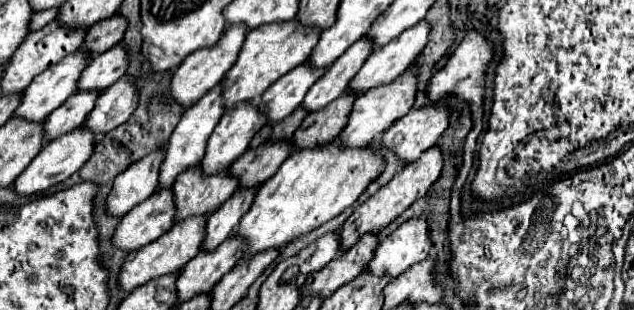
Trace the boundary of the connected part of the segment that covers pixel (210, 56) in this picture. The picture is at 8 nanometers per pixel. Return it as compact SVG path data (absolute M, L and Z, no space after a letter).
M231 24L231 26L225 28L225 32L223 32L223 36L221 36L221 40L217 44L195 50L193 54L189 54L181 62L181 66L173 72L173 78L171 78L171 94L183 108L189 108L191 104L195 104L205 92L209 92L215 84L219 84L223 80L225 72L229 72L229 68L235 64L235 60L237 60L237 56L241 52L247 30L249 28L245 24Z

